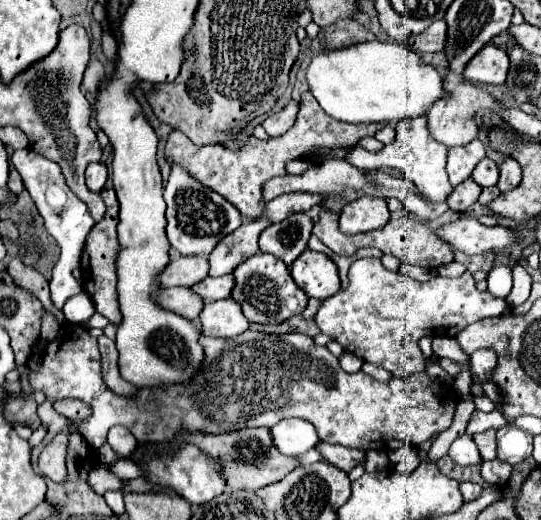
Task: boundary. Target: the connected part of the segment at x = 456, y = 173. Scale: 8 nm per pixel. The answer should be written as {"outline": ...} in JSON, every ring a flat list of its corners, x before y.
{"outline":[[476,138,466,146,458,146,448,150,448,166,446,172,450,176,450,184,462,184,464,180,470,178,472,170,476,168,476,164,486,156,486,148,484,144]]}

